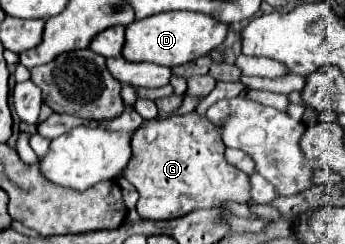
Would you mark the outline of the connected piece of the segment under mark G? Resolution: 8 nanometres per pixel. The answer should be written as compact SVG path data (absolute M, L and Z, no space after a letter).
M197 112L185 116L171 116L171 118L153 118L145 120L139 130L133 134L133 150L135 158L131 158L131 166L123 172L123 176L137 188L139 202L137 212L145 220L171 220L177 216L185 216L199 208L213 208L221 206L223 202L249 202L249 176L239 168L227 164L223 158L225 146L219 138L219 130L211 126L205 118L199 118Z

